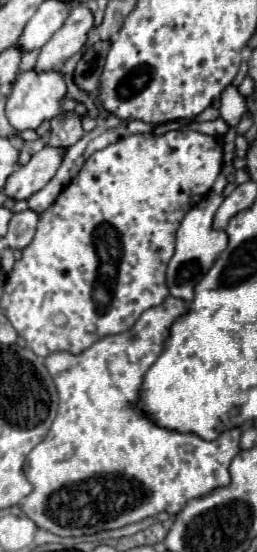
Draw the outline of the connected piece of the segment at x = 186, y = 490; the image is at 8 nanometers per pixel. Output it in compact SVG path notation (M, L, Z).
M168 296L160 306L148 308L128 332L106 336L80 354L54 352L50 356L40 356L44 358L44 366L56 382L58 414L46 438L28 454L24 464L24 474L32 484L32 492L24 498L20 510L28 518L32 518L38 528L58 536L96 534L102 530L140 522L160 512L178 514L190 500L200 498L214 488L228 486L228 466L240 452L240 428L224 432L214 442L204 442L196 434L178 434L166 428L158 428L150 422L148 416L142 416L130 408L130 404L138 400L144 372L148 370L148 366L152 366L156 354L160 354L160 350L164 348L168 326L172 326L172 322L186 310L188 304L184 300Z

